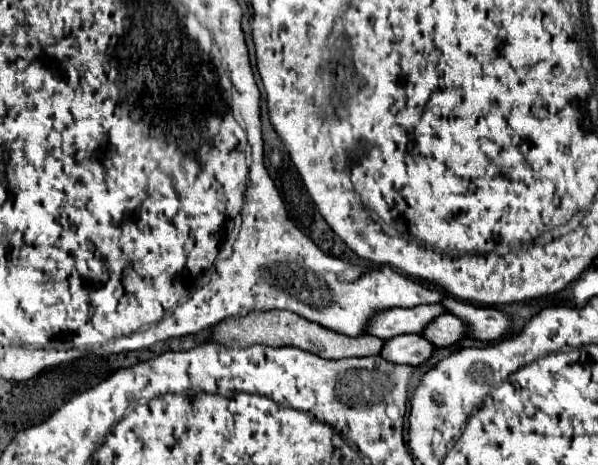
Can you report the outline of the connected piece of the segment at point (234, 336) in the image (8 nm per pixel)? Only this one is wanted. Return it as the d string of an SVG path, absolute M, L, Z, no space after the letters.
M266 311L266 313L250 313L250 315L240 315L240 317L230 317L222 323L218 323L212 329L212 339L226 343L226 345L270 345L270 347L298 347L304 351L310 351L314 355L320 355L324 359L348 359L348 357L370 357L370 355L380 355L384 347L384 339L378 339L374 335L364 335L364 337L348 337L342 333L336 333L332 329L320 327L318 323L312 323L296 313L290 311Z

